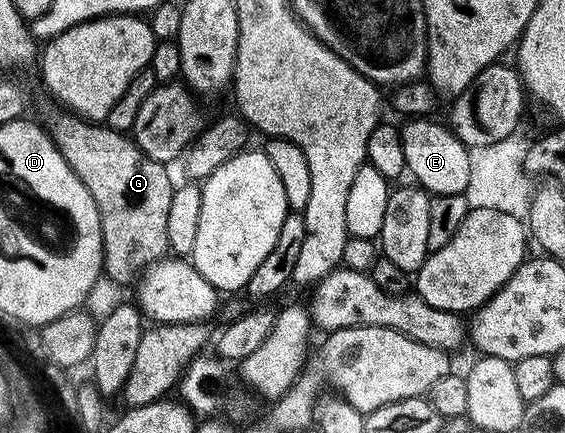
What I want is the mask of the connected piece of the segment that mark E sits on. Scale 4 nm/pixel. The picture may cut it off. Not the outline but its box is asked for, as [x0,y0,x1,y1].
[401,118,470,196]

